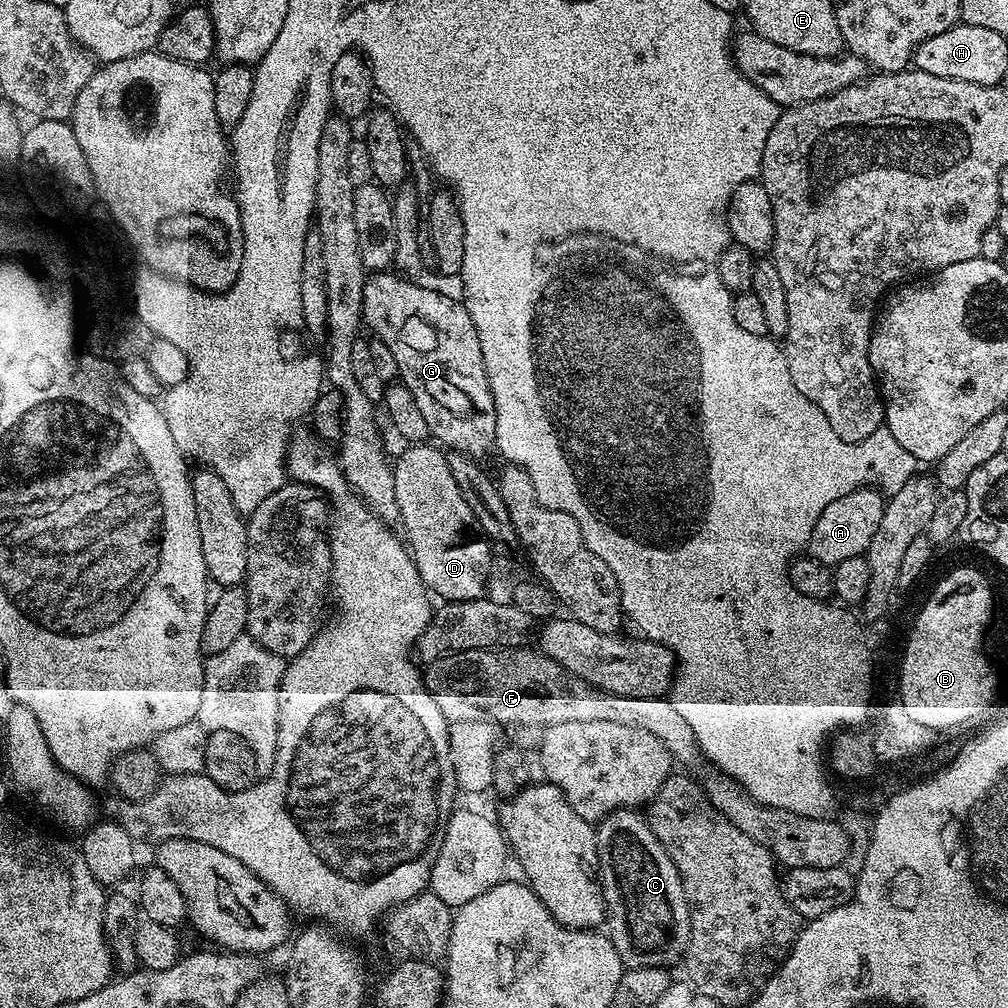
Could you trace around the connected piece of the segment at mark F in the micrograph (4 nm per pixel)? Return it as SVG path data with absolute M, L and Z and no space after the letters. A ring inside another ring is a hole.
M528 646L466 650L441 656L427 665L428 672L426 668L423 673L424 687L444 719L452 724L486 722L547 730L562 726L562 722L614 722L618 726L641 728L658 738L677 765L696 768L702 764L696 736L674 710L671 699L626 698L601 692L572 676L548 656L524 647Z

